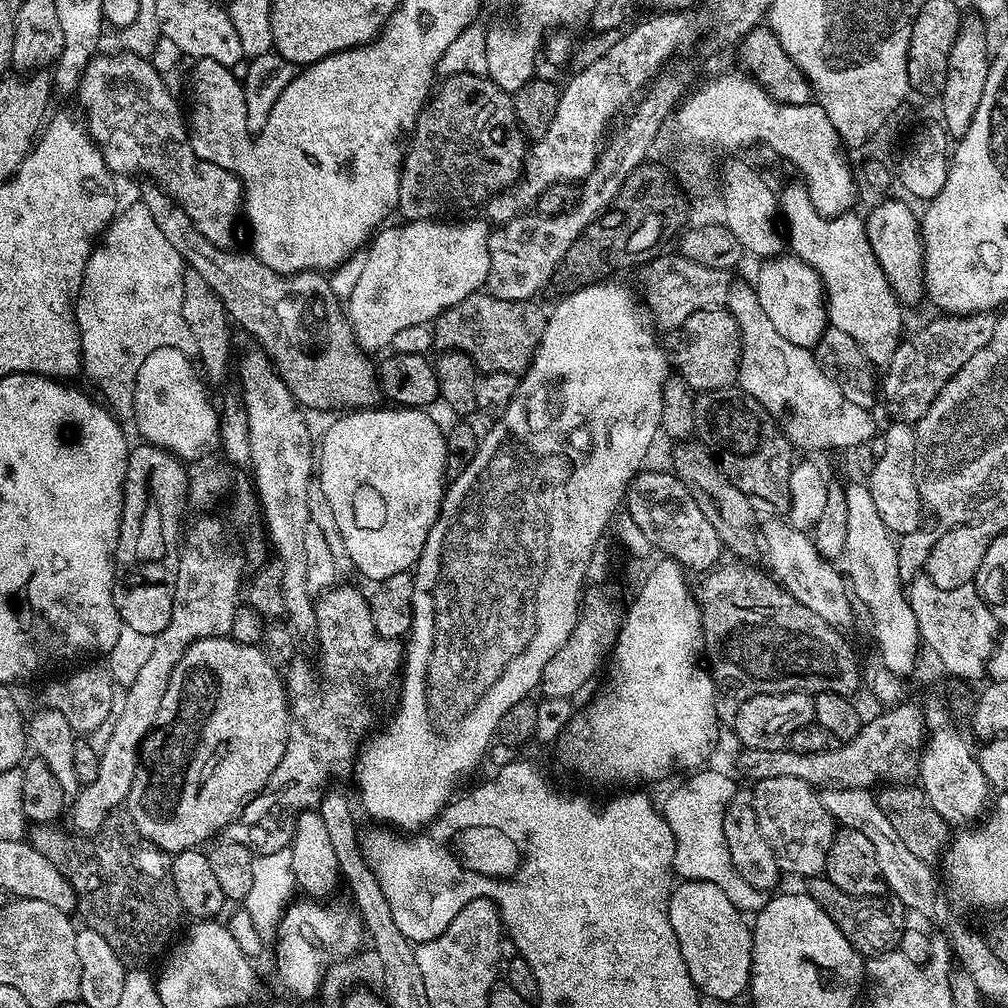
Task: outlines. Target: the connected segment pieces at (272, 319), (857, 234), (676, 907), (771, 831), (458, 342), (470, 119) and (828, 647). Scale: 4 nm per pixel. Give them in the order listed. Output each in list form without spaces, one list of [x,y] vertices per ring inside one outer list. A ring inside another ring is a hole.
[[[148,182],[138,196],[139,203],[150,210],[158,230],[162,235],[170,238],[170,246],[178,250],[185,265],[191,271],[204,275],[204,278],[216,288],[219,300],[223,303],[224,311],[229,319],[246,330],[259,344],[287,389],[290,390],[296,403],[303,409],[317,408],[320,412],[336,410],[367,410],[377,407],[381,403],[382,393],[378,379],[378,368],[371,364],[369,353],[358,346],[352,333],[345,309],[336,301],[336,292],[327,280],[325,273],[320,270],[310,272],[280,273],[270,270],[270,266],[263,264],[257,256],[247,251],[236,252],[214,246],[202,236],[202,230],[190,222],[186,210],[176,203],[176,199],[169,192],[165,192],[159,184]]]
[[[800,182],[790,185],[784,193],[782,191],[779,193],[778,208],[782,213],[782,224],[786,229],[786,240],[791,251],[798,259],[808,263],[820,276],[823,295],[826,297],[827,323],[845,334],[850,334],[850,338],[854,338],[854,342],[858,344],[873,366],[887,365],[896,347],[900,345],[902,339],[900,331],[904,328],[904,316],[900,313],[902,304],[889,287],[887,278],[879,262],[876,261],[874,250],[871,249],[870,238],[867,237],[865,228],[865,217],[856,216],[855,211],[831,218],[824,216],[814,206],[808,189]]]
[[[680,880],[673,887],[672,897],[668,900],[668,917],[682,950],[682,962],[686,962],[686,970],[690,970],[690,978],[701,997],[736,1000],[748,992],[752,977],[752,929],[749,921],[744,921],[747,920],[745,913],[737,910],[718,886],[708,881]]]
[[[766,778],[755,781],[750,791],[754,814],[758,814],[758,830],[770,842],[781,873],[801,878],[821,875],[838,825],[820,803],[817,789],[802,782],[802,778]]]
[[[485,291],[475,292],[433,321],[433,345],[443,351],[465,352],[481,373],[523,375],[545,332],[547,313],[534,300],[506,300]]]
[[[461,77],[451,84],[440,84],[416,119],[410,147],[404,153],[396,203],[399,215],[404,215],[401,217],[405,221],[434,220],[443,217],[443,212],[456,212],[459,208],[470,210],[471,202],[483,200],[516,176],[522,151],[523,144],[516,129],[511,105],[496,88],[483,81],[471,80],[471,77]]]
[[[732,562],[729,568],[717,567],[701,579],[705,580],[701,582],[700,589],[697,587],[694,592],[704,631],[703,655],[717,689],[723,695],[725,692],[732,702],[749,700],[758,694],[787,692],[829,692],[855,697],[855,692],[862,688],[862,672],[860,676],[856,656],[844,641],[845,633],[806,610],[806,606],[781,588],[771,575],[752,567],[756,566],[748,562]]]

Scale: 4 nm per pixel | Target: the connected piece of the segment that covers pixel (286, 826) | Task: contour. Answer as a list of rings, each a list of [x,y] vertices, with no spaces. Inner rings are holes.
[[[338,586],[320,592],[316,600],[314,639],[320,647],[320,685],[316,685],[315,674],[304,664],[296,664],[286,672],[290,717],[286,754],[282,754],[282,762],[278,762],[274,774],[260,791],[260,795],[255,796],[244,807],[243,814],[230,822],[222,833],[224,840],[246,846],[256,856],[274,854],[291,845],[292,833],[296,831],[296,819],[302,812],[315,809],[329,787],[328,779],[355,761],[366,737],[377,727],[375,724],[379,722],[380,715],[389,711],[388,703],[391,700],[393,703],[398,692],[404,649],[400,640],[387,640],[376,633],[372,621],[372,606],[367,595],[363,596],[354,588]]]

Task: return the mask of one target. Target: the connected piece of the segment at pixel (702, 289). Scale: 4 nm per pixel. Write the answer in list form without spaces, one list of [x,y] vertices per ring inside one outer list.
[[[679,254],[660,256],[657,260],[650,261],[640,272],[640,284],[644,287],[642,300],[661,329],[679,330],[684,327],[690,314],[698,314],[698,310],[724,308],[727,305],[728,291],[734,283],[733,277],[728,276],[731,275],[723,268],[702,266]]]

